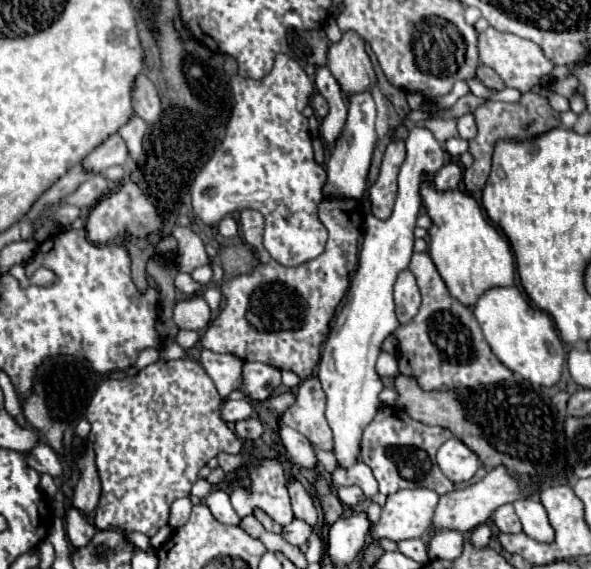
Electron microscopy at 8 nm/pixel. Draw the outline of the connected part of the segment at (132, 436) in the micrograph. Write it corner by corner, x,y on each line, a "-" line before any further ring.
158,360
146,366
136,376
124,380
108,378
100,384
94,398
88,404
86,420
92,430
88,434
96,450
96,466
102,480
102,494
94,516
94,526
100,530
118,528
126,532
142,532
154,536
162,526
168,524
168,510
176,498
188,496
192,484
198,478
198,470
206,466
220,450
238,454
242,442
220,418
220,396
196,360

